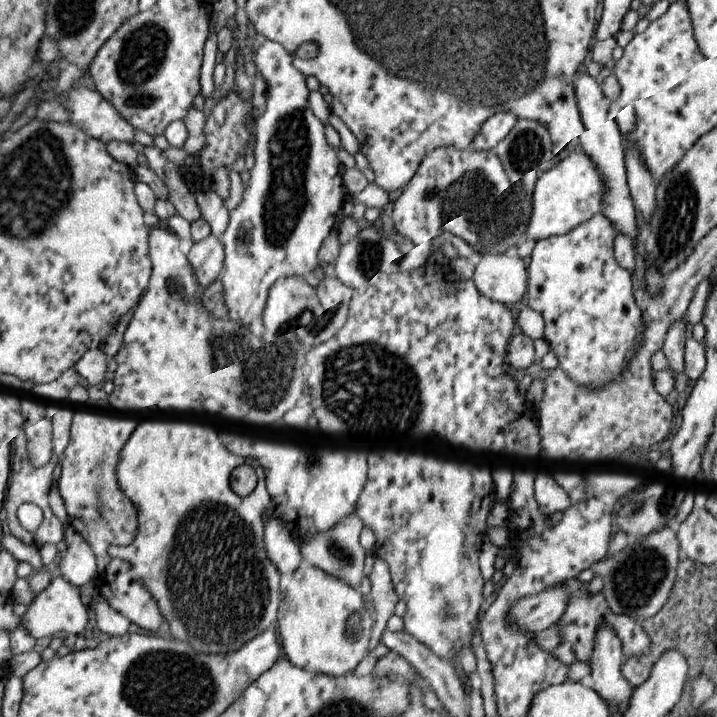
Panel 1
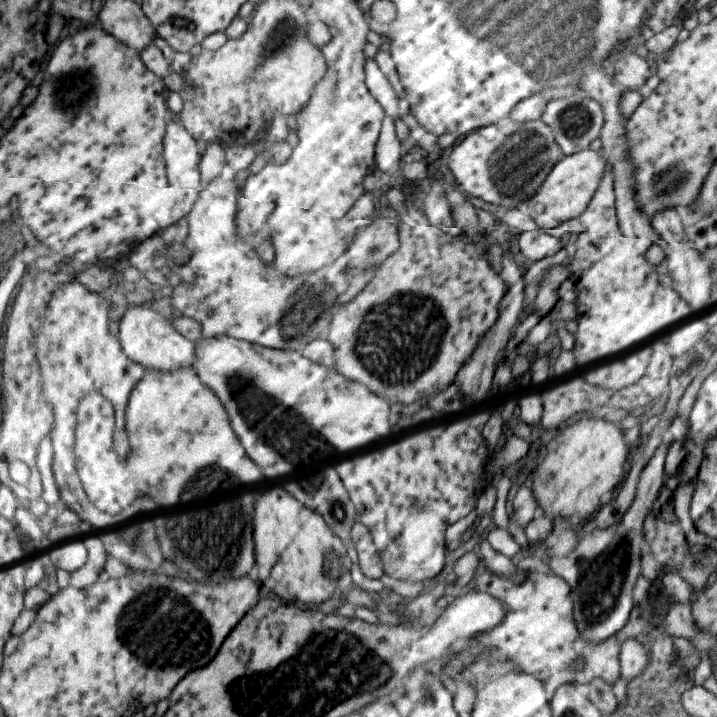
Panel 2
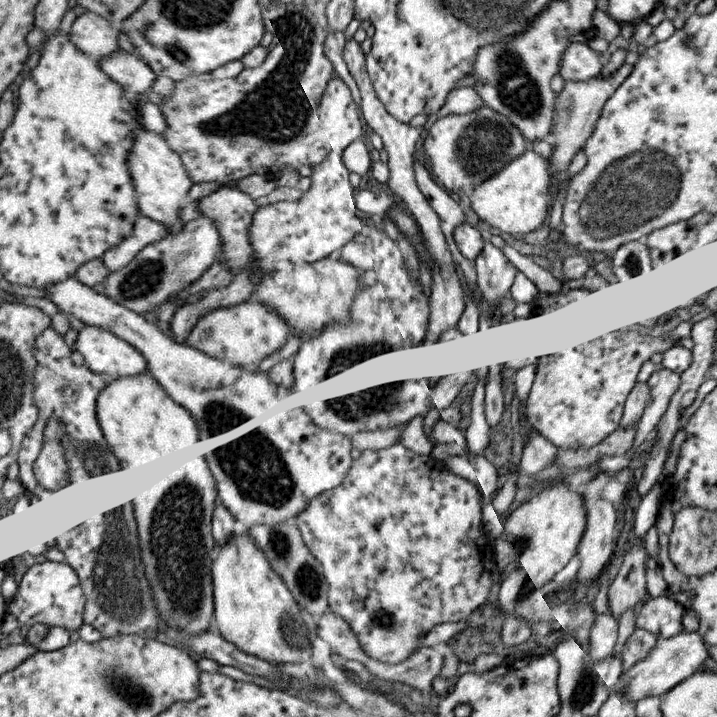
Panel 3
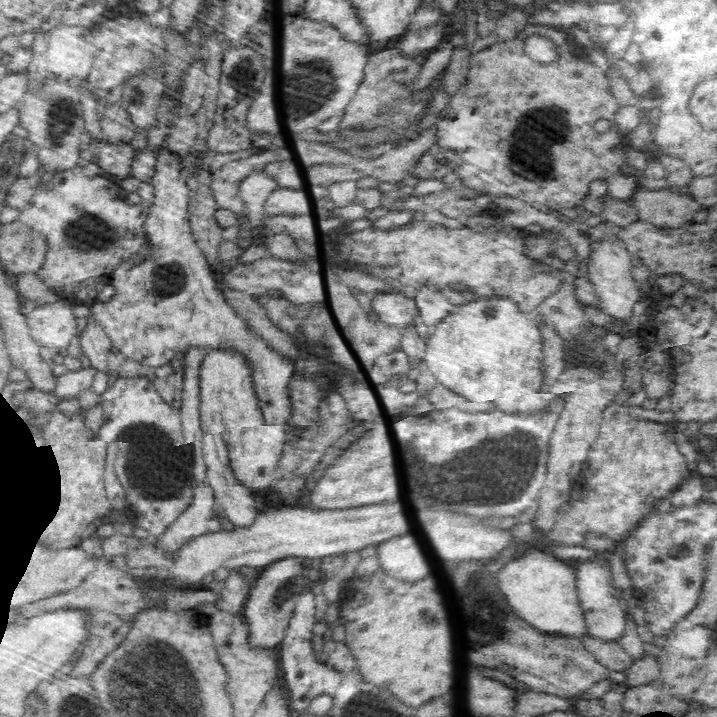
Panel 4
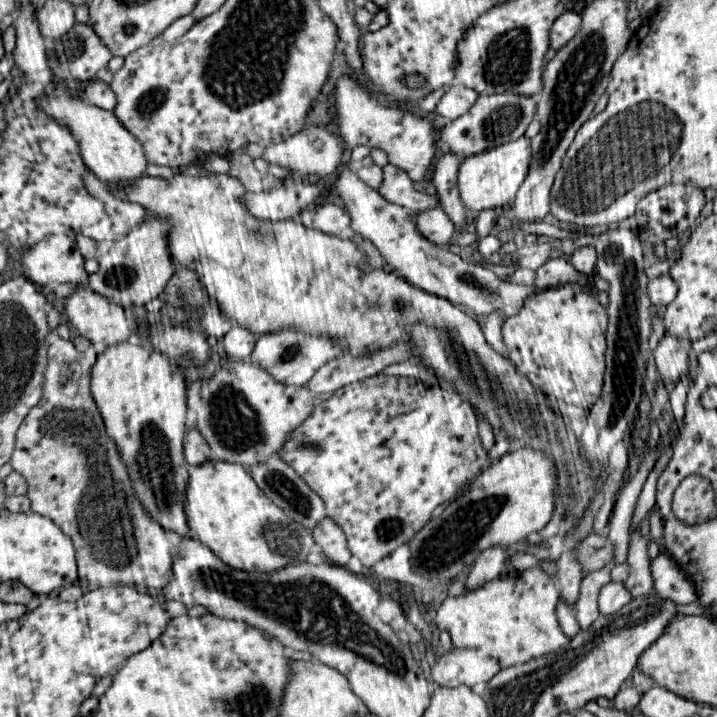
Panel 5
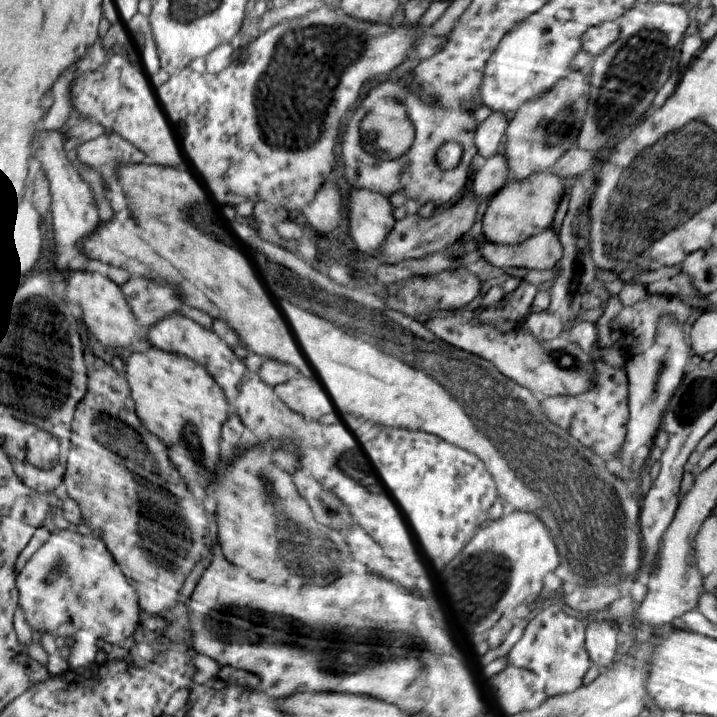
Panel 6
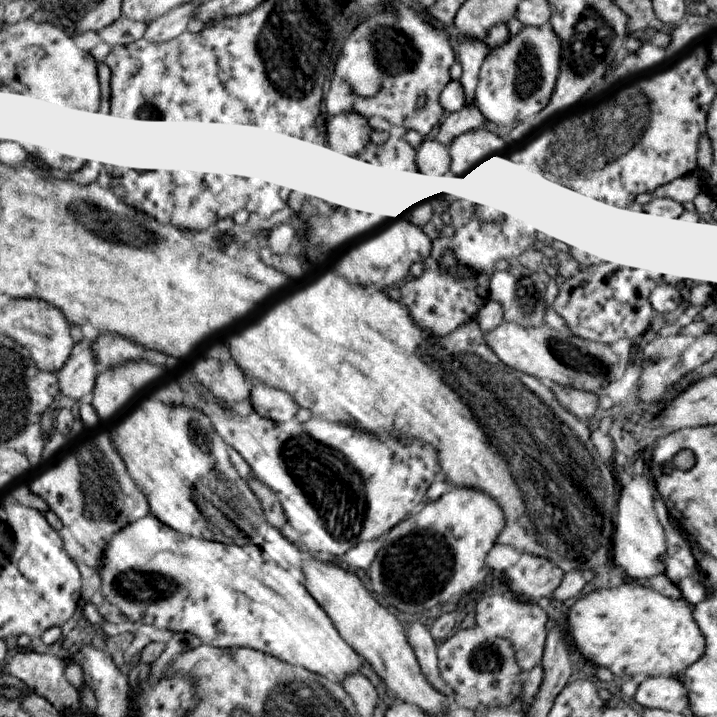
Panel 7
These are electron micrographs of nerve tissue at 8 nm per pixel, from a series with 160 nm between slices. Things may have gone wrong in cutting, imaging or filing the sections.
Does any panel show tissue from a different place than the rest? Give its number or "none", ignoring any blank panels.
4

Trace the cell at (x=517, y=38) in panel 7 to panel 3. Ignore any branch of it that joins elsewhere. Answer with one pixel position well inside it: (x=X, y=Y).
(x=459, y=150)

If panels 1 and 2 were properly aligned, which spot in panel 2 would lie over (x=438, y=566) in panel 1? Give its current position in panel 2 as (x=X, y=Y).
(x=418, y=544)

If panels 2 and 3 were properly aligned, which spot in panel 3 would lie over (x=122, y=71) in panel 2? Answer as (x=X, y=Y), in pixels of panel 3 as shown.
(x=98, y=91)

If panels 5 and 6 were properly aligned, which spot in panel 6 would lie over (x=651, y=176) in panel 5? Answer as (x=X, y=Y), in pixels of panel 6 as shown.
(x=702, y=213)

